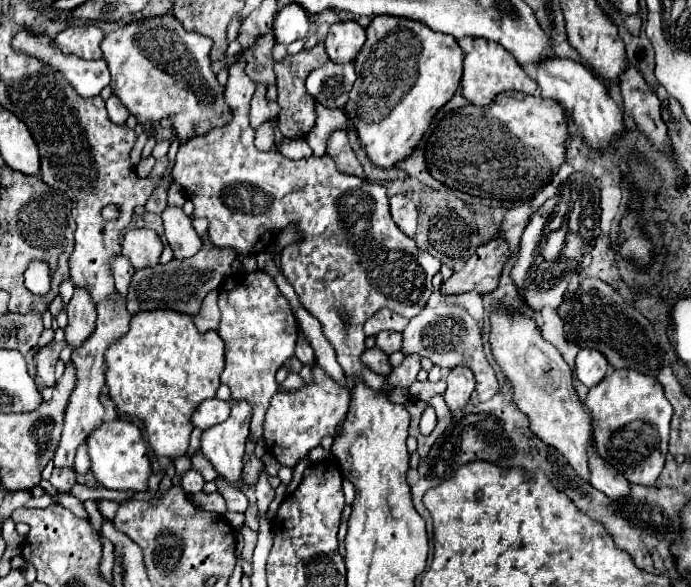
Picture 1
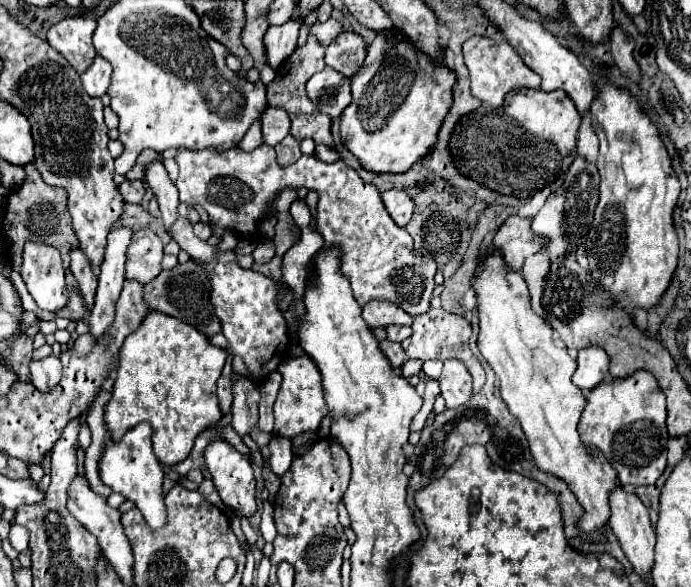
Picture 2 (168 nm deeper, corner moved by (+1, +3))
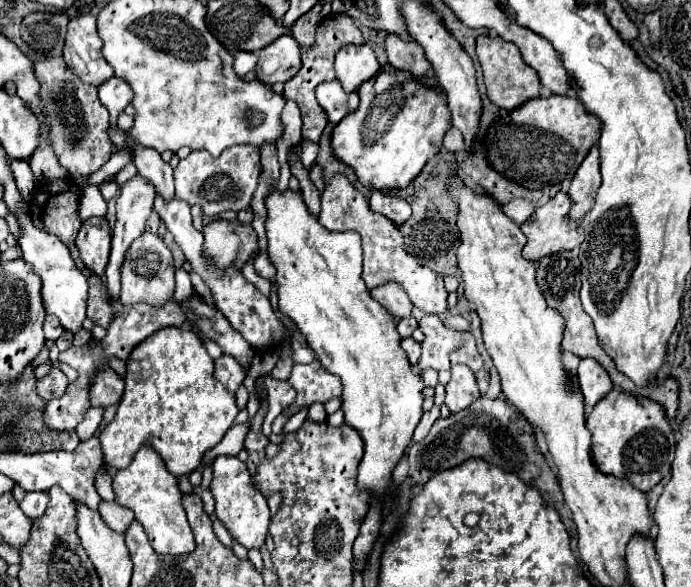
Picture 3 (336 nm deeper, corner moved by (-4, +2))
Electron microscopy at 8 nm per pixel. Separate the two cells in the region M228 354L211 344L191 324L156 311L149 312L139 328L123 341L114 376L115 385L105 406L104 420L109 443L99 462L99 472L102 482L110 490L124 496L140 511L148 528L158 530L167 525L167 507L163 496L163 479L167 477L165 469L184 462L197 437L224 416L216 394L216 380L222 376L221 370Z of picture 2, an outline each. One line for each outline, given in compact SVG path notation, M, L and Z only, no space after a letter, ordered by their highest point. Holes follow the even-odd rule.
M149 312L139 328L125 338L119 352L118 369L114 376L115 385L104 413L109 441L121 441L128 430L147 422L152 428L152 448L158 463L169 469L179 465L179 462L184 462L197 437L211 426L215 426L224 416L216 394L216 380L222 376L221 370L228 354L226 350L211 344L208 338L191 324L162 312Z
M142 422L123 435L121 441L109 441L104 448L99 472L102 482L113 492L118 492L140 511L148 528L162 529L167 525L167 507L163 496L163 479L167 470L158 463L152 448L152 428Z

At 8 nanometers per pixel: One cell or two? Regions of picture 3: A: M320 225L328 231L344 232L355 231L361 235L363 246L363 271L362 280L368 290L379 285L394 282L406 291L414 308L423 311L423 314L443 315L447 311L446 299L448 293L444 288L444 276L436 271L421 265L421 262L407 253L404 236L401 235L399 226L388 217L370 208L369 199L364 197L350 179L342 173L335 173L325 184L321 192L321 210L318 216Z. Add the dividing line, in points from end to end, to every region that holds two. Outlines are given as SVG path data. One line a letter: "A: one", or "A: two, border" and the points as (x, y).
A: one

